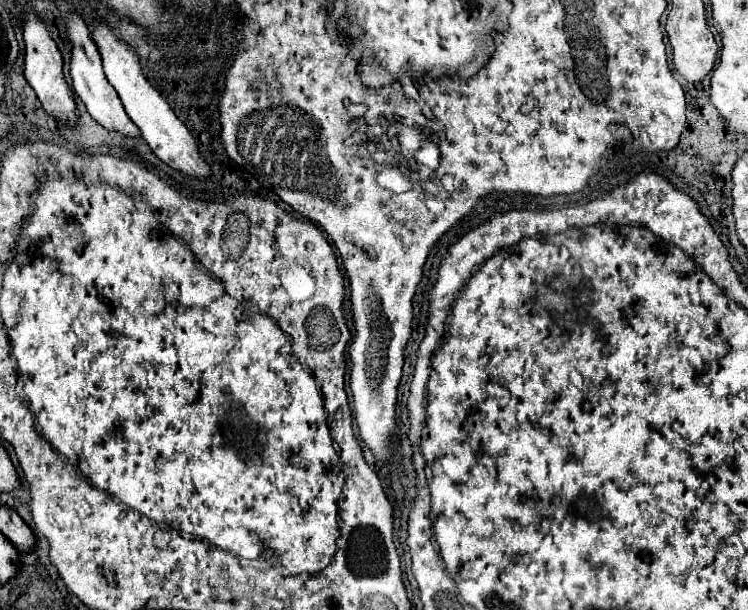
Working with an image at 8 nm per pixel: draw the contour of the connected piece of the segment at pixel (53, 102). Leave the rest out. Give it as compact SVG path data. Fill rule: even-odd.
M33 12L23 14L23 30L25 30L23 38L25 38L25 78L27 78L27 82L35 90L45 112L73 128L79 120L75 92L67 86L67 82L63 78L63 60L61 60L61 52L59 52L57 44L53 42L47 26Z

